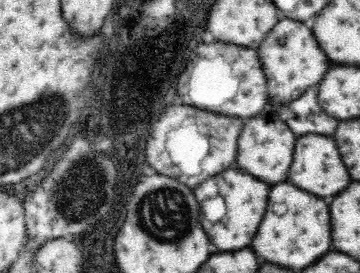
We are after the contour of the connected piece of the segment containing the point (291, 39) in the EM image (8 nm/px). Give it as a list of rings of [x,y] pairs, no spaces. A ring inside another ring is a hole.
[[[281,17],[273,30],[266,34],[257,48],[263,61],[263,69],[267,75],[267,91],[269,91],[268,109],[273,104],[293,100],[310,86],[318,85],[331,67],[331,62],[322,46],[315,40],[310,23],[305,26],[299,19]],[[275,100],[275,102],[271,102]]]

